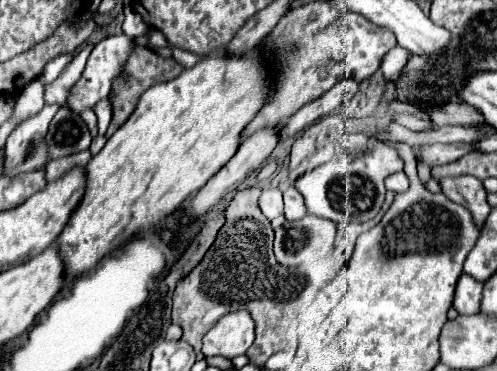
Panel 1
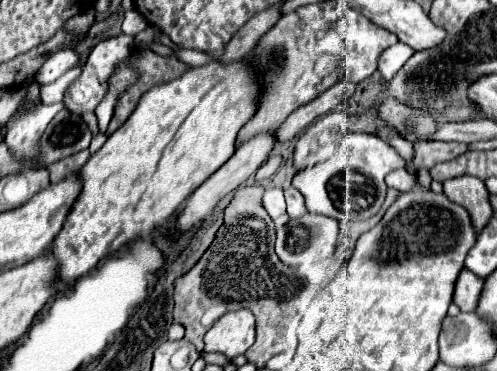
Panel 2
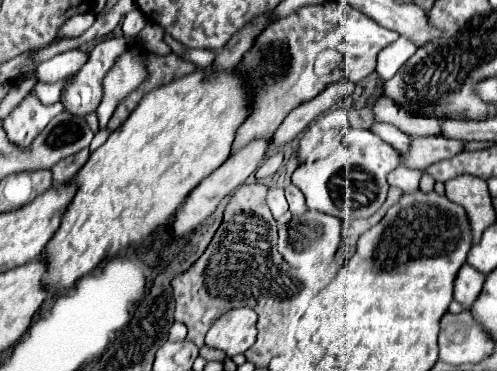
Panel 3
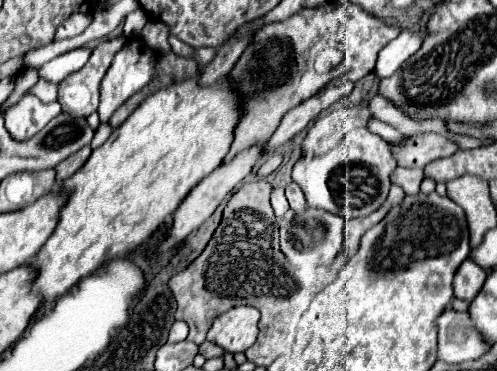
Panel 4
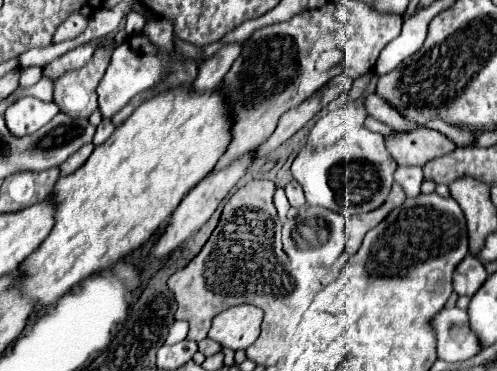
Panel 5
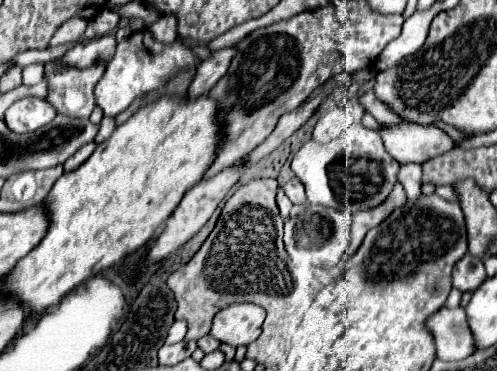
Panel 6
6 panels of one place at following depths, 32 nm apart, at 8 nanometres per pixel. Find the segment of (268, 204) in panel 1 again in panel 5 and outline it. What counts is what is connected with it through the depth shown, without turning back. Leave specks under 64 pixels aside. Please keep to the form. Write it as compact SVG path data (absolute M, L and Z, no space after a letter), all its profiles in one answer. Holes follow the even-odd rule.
M276 188L276 192L274 192L274 206L278 210L278 216L286 218L286 212L290 210L290 204L288 204L286 194L284 194L284 188Z

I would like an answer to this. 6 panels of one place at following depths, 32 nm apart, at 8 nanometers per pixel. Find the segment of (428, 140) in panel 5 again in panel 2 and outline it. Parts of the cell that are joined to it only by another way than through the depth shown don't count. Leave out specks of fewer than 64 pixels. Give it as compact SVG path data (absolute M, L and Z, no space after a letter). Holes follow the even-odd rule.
M416 142L414 144L414 166L416 168L432 168L440 162L454 160L468 152L468 144L458 142Z

